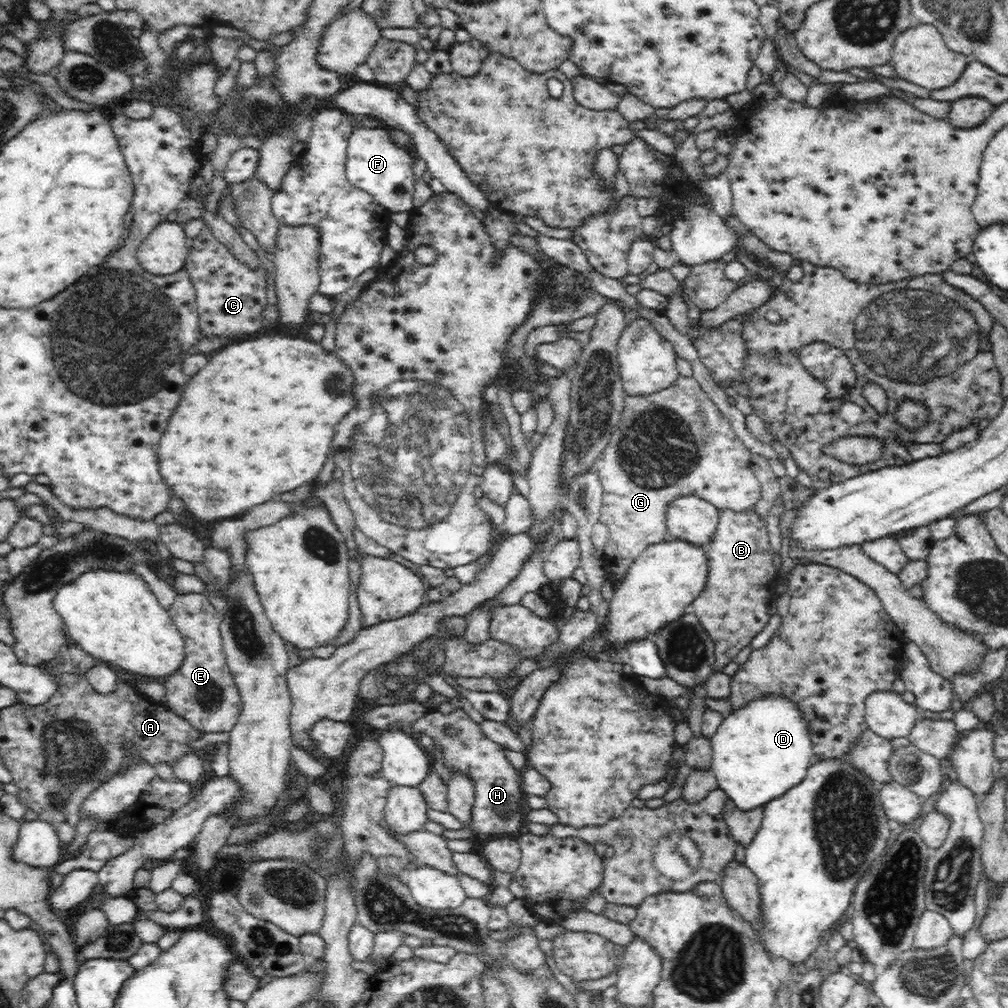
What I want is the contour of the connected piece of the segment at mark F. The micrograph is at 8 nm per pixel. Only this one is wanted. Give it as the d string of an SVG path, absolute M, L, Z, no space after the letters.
M360 126L352 130L349 138L347 179L352 186L366 191L390 212L412 211L414 208L414 158L392 142L389 132L382 126Z

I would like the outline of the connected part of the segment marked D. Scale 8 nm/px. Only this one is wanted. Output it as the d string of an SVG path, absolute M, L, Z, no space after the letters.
M784 692L754 697L741 707L732 709L724 715L720 726L711 736L711 769L722 793L726 798L732 798L741 810L765 806L768 802L783 796L789 788L803 782L813 766L812 756L815 754L811 736L808 719L804 717L800 703L790 699Z

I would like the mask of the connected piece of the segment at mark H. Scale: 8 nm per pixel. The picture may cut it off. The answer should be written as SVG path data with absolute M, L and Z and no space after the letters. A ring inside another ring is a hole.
M462 708L448 714L434 709L418 717L412 723L412 735L420 737L422 734L430 736L440 746L442 760L450 772L460 769L475 779L477 792L469 828L484 836L516 833L526 810L526 797L521 790L520 772L508 761L504 748L488 738L481 724L474 722ZM446 728L455 733L448 733Z

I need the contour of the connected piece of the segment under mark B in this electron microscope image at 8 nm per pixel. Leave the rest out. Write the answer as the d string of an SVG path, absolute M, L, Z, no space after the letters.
M723 508L718 514L712 538L704 546L709 563L706 586L691 602L689 608L713 642L713 674L724 672L726 664L734 662L736 654L766 628L771 616L768 602L750 598L756 598L758 590L772 586L774 578L778 578L778 570L774 570L772 564L774 553L768 541L768 528L762 516L758 516L754 508L741 511Z

